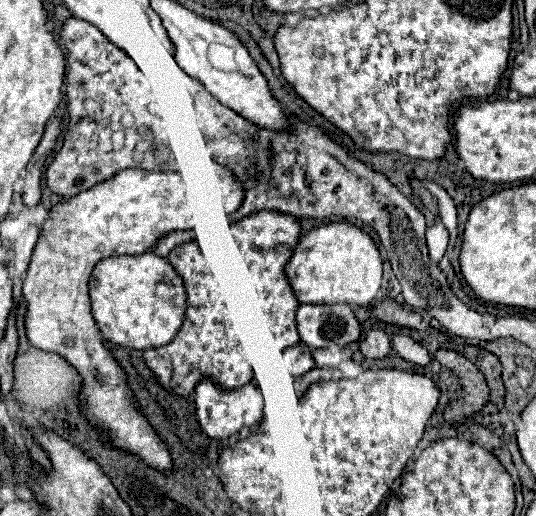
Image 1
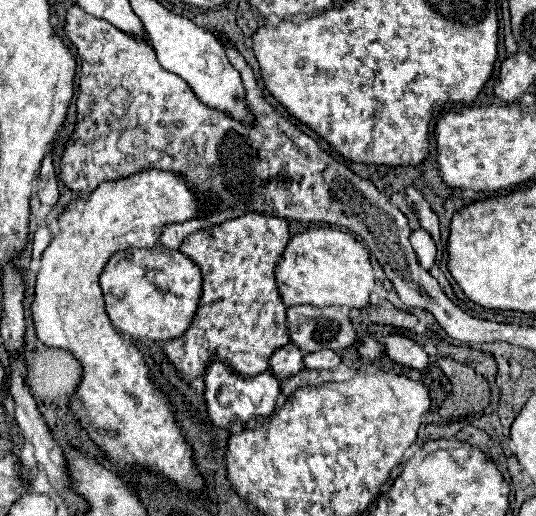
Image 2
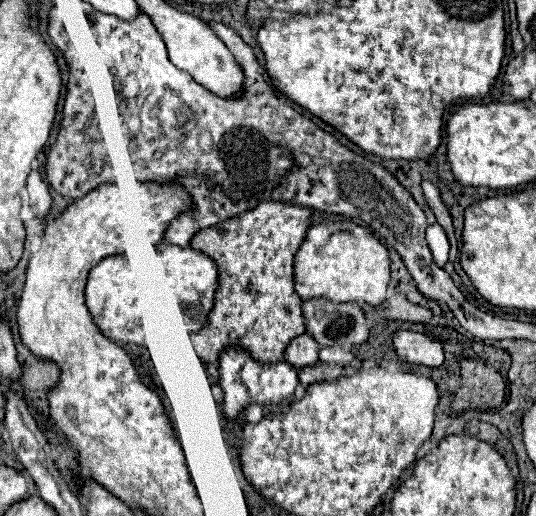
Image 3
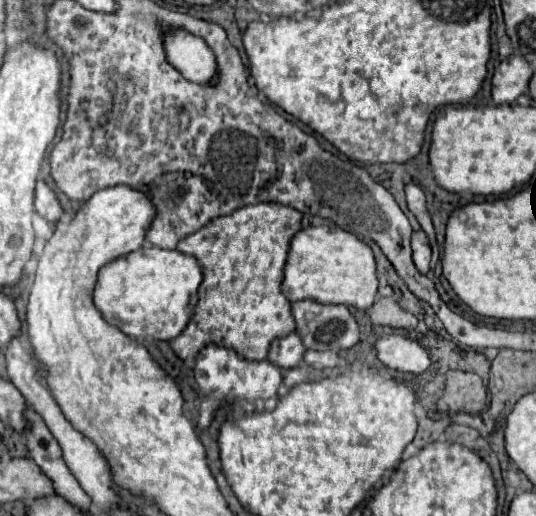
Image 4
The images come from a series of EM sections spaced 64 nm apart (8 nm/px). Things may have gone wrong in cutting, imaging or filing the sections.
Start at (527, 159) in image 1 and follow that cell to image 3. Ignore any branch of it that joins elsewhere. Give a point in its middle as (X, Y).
(505, 145)

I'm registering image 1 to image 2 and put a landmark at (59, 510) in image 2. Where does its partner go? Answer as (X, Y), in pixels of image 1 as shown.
(52, 513)

